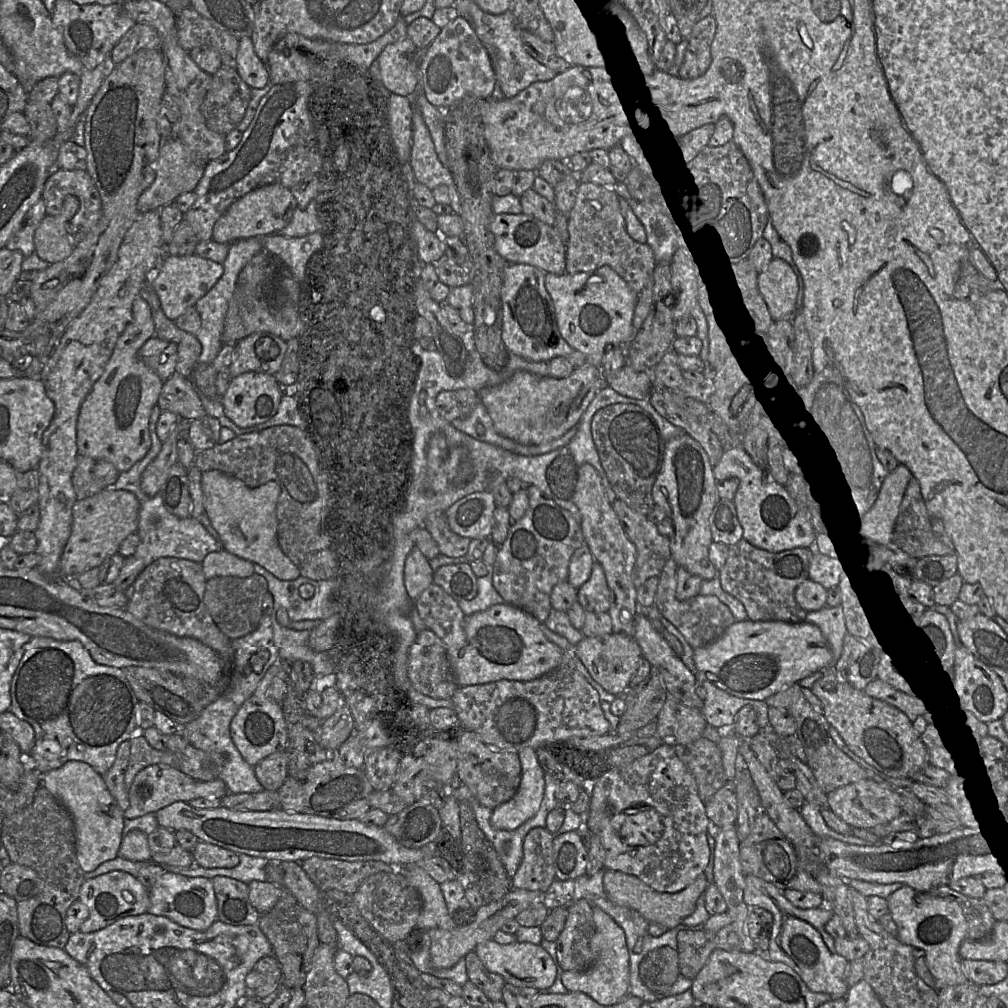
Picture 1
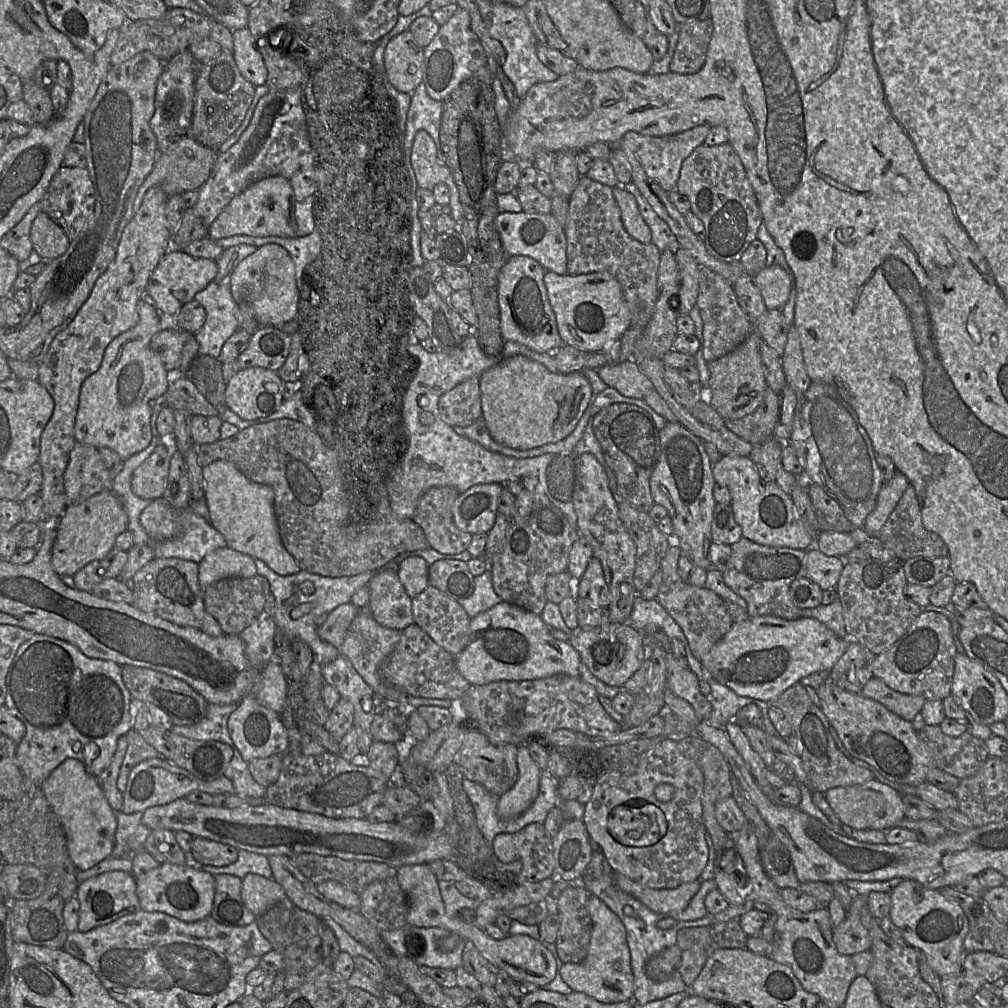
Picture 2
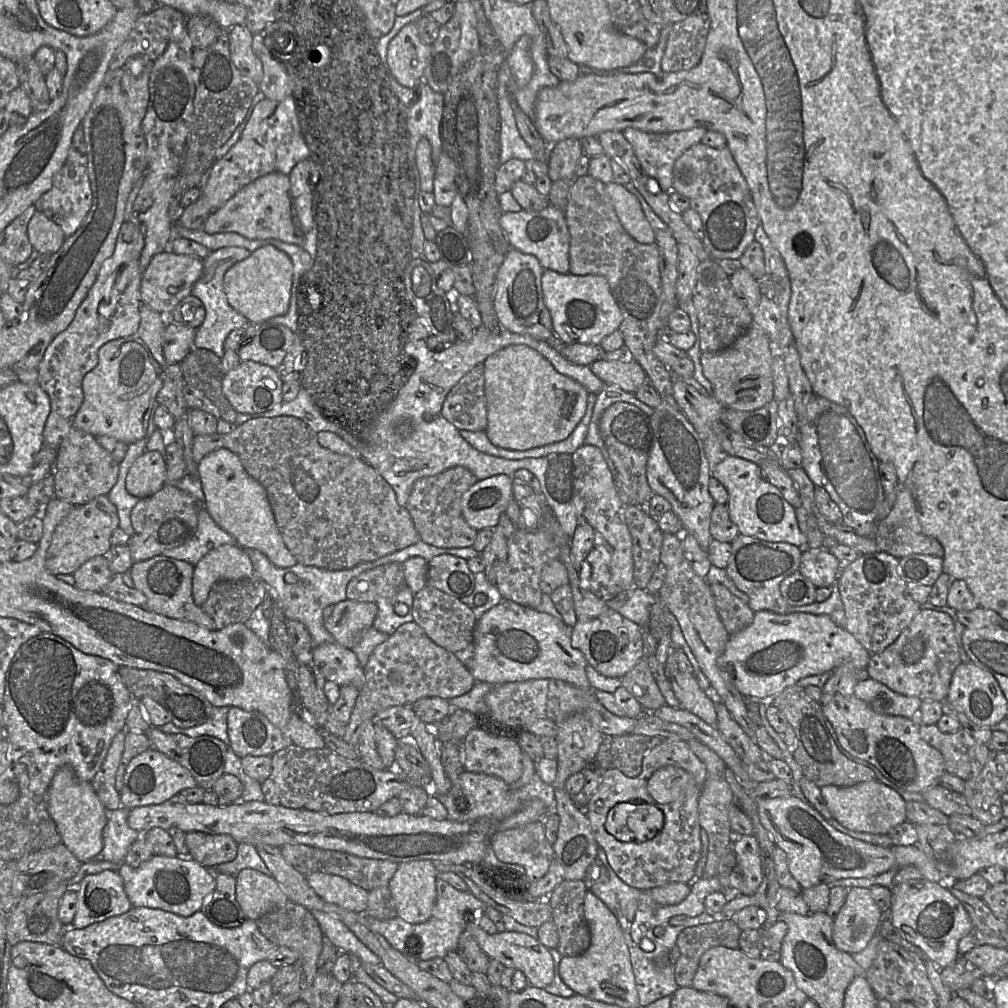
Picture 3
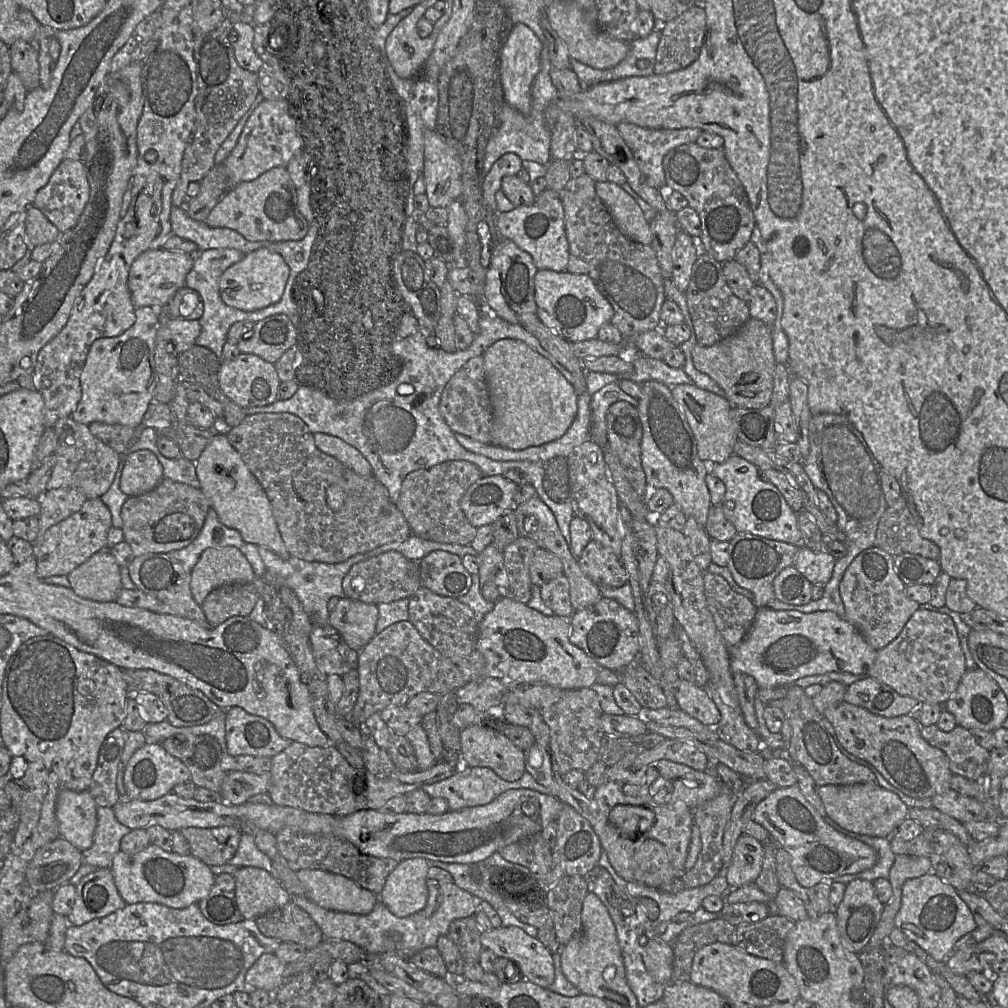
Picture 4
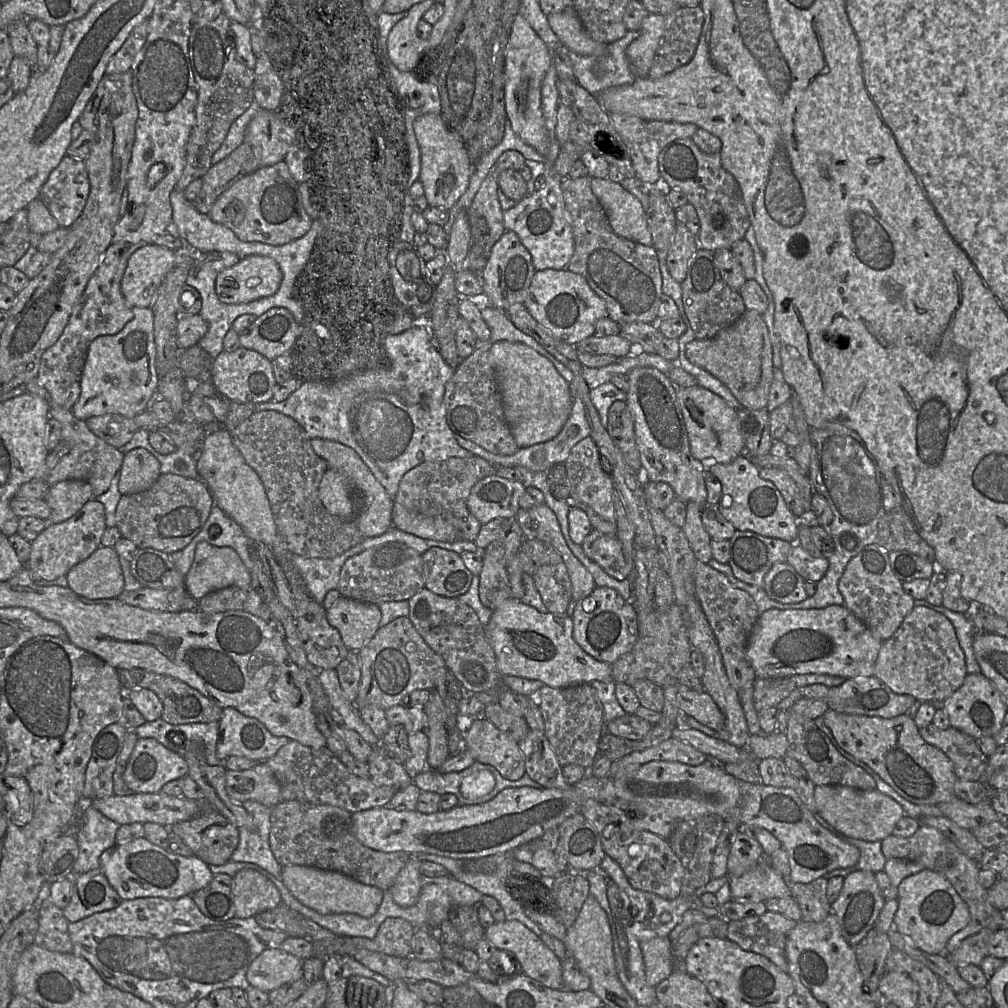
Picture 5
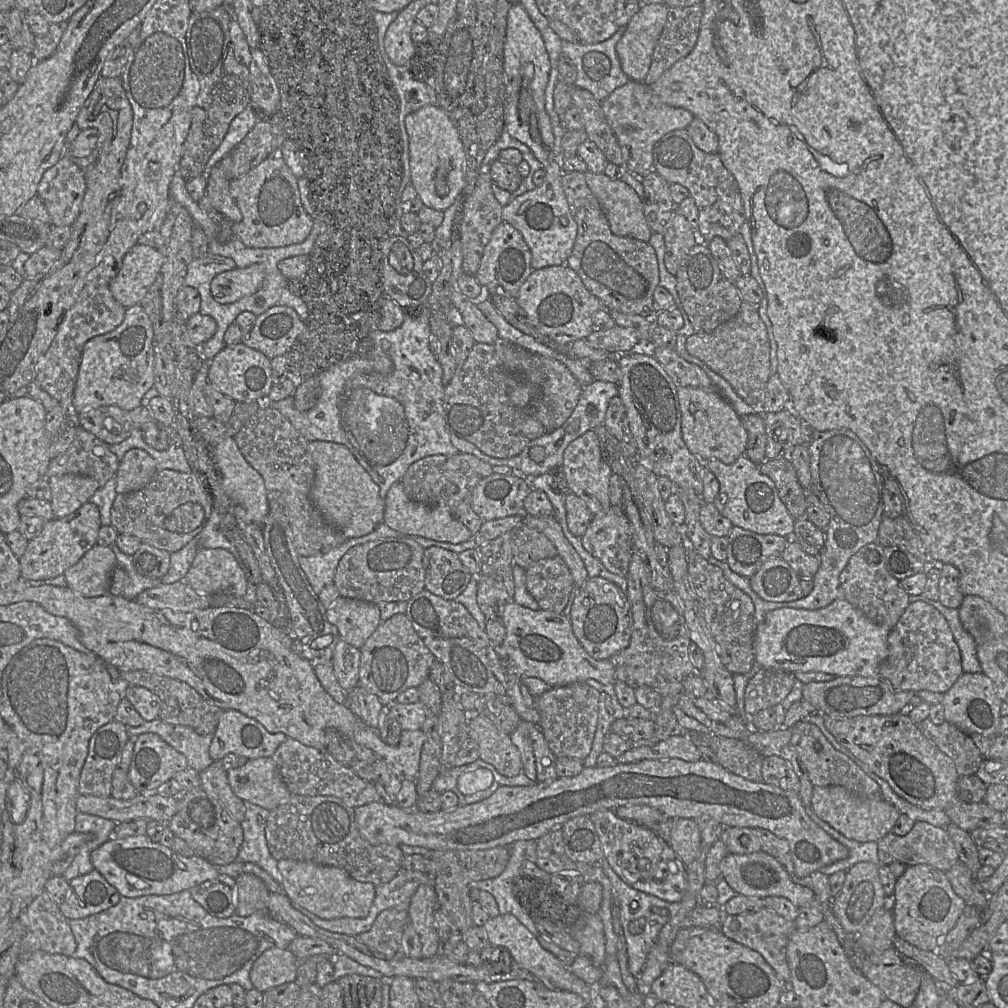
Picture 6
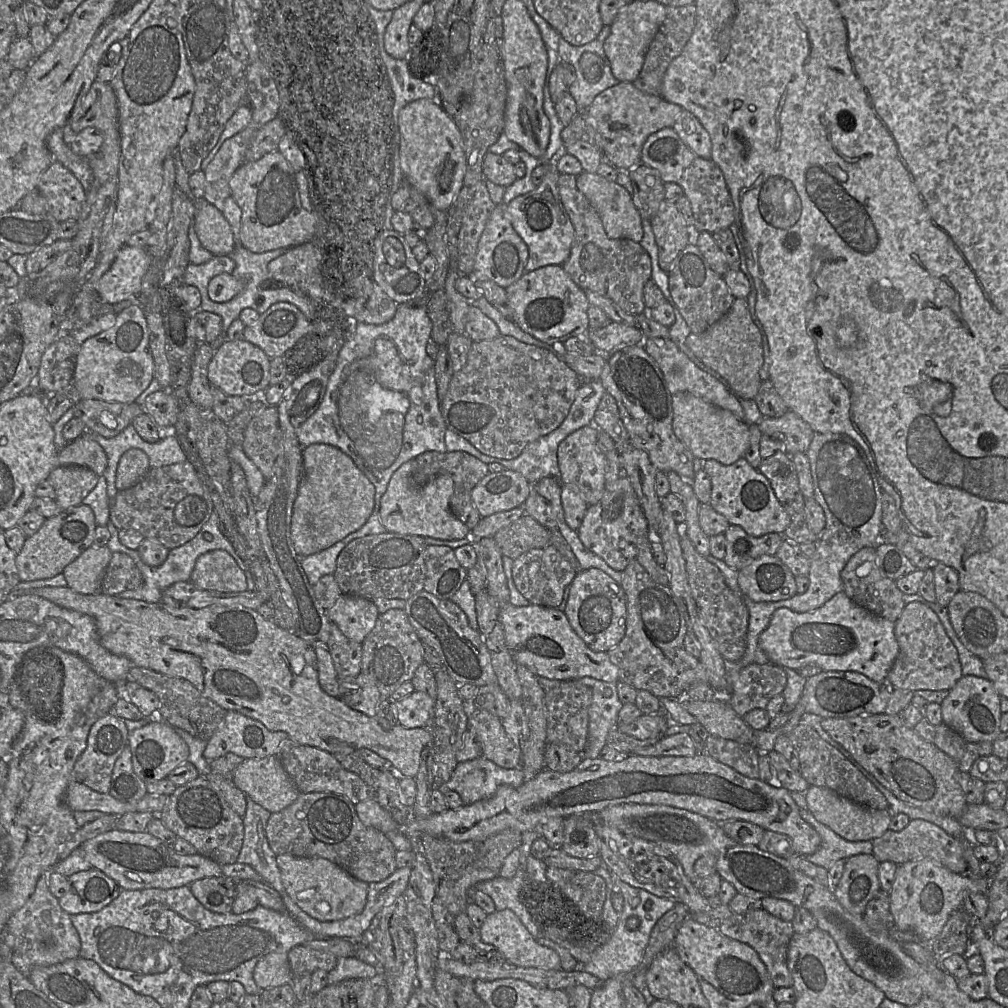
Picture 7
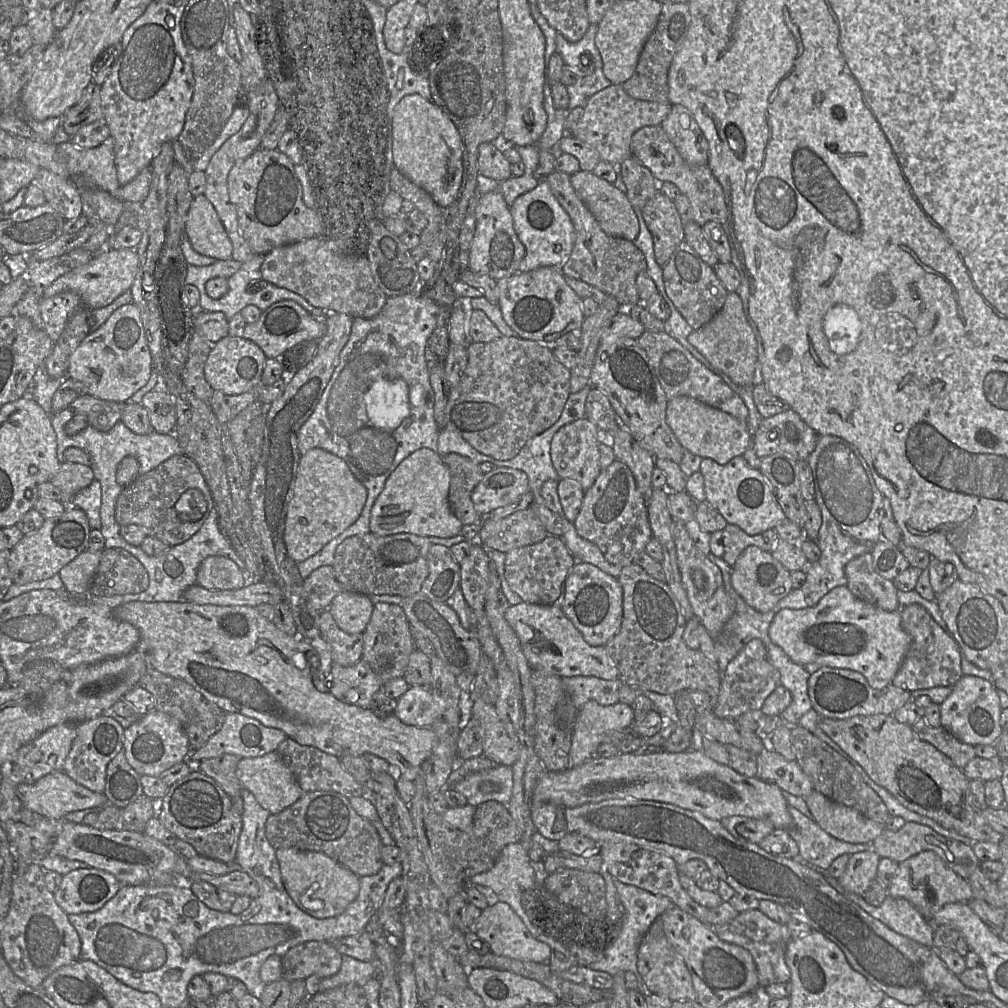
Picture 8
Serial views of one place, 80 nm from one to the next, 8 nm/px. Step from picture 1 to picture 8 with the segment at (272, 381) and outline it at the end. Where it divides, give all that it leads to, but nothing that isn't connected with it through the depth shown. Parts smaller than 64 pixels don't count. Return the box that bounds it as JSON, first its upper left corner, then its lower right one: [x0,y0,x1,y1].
[204,336,267,395]

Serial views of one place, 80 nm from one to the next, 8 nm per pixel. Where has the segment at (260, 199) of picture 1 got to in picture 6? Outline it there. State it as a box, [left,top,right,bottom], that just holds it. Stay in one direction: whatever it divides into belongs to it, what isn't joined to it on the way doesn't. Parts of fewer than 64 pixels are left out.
[229,154,314,248]

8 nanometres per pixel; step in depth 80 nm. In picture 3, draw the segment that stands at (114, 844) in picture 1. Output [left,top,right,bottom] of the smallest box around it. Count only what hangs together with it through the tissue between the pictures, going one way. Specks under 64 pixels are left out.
[47,766,107,863]

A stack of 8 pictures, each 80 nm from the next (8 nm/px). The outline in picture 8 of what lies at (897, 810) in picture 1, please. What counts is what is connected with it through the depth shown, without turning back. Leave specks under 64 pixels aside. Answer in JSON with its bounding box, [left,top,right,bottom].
[805,790,885,844]

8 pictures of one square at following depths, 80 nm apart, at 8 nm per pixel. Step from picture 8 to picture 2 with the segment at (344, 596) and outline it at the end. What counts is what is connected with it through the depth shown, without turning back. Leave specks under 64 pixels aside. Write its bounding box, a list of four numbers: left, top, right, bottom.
[318,602,360,648]

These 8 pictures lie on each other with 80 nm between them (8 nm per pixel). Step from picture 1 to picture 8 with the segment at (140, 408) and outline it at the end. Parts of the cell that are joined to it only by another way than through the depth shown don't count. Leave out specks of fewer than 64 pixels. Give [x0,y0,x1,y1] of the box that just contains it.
[67,303,153,403]

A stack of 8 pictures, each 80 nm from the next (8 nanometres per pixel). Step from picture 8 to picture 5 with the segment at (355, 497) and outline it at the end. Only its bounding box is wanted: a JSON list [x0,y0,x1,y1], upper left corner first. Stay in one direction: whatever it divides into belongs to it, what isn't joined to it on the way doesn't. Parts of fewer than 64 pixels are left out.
[311,438,394,538]

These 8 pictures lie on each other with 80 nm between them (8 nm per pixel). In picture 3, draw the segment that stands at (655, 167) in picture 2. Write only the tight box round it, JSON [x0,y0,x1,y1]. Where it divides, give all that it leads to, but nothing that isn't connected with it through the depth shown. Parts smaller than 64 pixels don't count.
[621,126,706,193]

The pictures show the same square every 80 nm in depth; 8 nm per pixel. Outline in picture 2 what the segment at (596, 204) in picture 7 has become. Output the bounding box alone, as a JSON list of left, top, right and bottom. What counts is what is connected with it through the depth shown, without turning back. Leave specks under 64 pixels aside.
[612,186,651,244]

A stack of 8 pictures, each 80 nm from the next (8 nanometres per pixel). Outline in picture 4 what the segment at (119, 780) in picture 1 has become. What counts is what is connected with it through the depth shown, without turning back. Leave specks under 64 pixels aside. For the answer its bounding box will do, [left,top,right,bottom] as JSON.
[88,727,127,807]

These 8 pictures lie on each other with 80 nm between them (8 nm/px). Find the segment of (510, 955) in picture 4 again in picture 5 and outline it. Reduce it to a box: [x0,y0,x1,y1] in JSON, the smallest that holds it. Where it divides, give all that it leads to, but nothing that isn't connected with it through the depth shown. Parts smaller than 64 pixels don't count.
[484,920,564,989]

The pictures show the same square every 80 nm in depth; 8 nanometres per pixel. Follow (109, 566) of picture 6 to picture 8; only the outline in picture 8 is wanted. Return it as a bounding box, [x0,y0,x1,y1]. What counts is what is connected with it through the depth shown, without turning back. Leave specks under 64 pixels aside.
[60,550,102,596]

